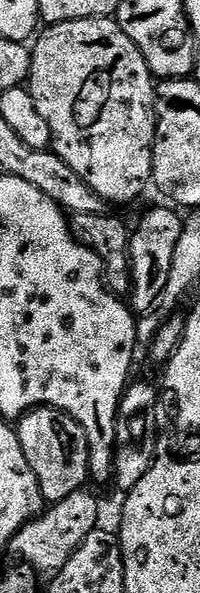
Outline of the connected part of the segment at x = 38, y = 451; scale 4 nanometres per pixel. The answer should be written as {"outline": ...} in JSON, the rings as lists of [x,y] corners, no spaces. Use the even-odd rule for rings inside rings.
{"outline":[[[38,407],[18,420],[16,435],[26,453],[26,461],[40,486],[45,504],[51,505],[81,490],[90,479],[88,438],[78,420],[54,407]]]}

